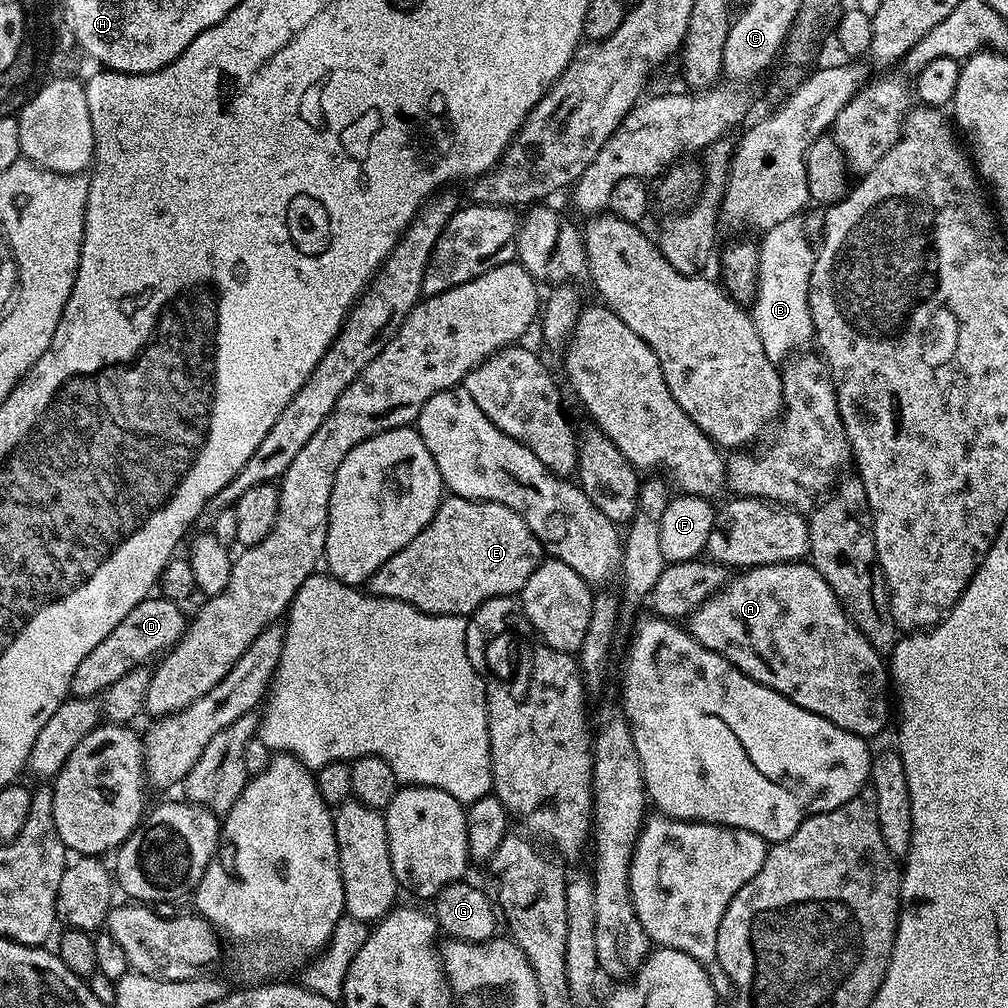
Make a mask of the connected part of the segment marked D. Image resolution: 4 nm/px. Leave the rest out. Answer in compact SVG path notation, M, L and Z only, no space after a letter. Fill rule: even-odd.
M153 594L148 599L138 602L82 662L78 662L78 670L74 670L71 695L76 698L96 698L104 693L107 688L130 670L147 665L157 657L175 646L184 637L186 615L179 603L174 600L165 600L159 594ZM153 659L153 660L152 660ZM152 660L152 661L148 661Z

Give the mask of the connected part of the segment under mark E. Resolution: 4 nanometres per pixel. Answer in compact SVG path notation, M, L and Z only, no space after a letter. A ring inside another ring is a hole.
M445 495L434 518L366 581L371 595L401 600L432 616L471 617L495 596L515 597L545 555L544 545L510 506Z

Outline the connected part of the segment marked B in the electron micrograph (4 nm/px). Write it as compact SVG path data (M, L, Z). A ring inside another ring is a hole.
M800 216L769 228L759 237L760 265L756 279L756 294L750 304L750 315L762 338L766 358L784 362L799 353L814 340L810 314L810 274L814 270L814 246L805 236L804 221Z

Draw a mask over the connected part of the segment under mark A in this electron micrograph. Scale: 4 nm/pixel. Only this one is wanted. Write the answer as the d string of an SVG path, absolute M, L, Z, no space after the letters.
M810 562L758 566L757 568L750 568L733 575L720 591L709 596L707 600L703 600L693 610L691 616L687 617L686 629L702 646L706 646L706 650L716 652L722 658L726 658L735 668L742 670L754 682L758 682L762 686L782 694L787 700L793 700L798 706L802 706L802 710L810 710L811 713L816 713L820 717L834 722L835 725L850 733L854 733L855 736L860 736L867 740L871 739L873 738L872 736L876 735L885 726L888 720L890 676L885 659L881 653L874 650L865 635L854 626L852 620L846 615L844 608L838 602L837 595L834 594L830 586L827 585L826 580L822 578L821 574L817 572Z

